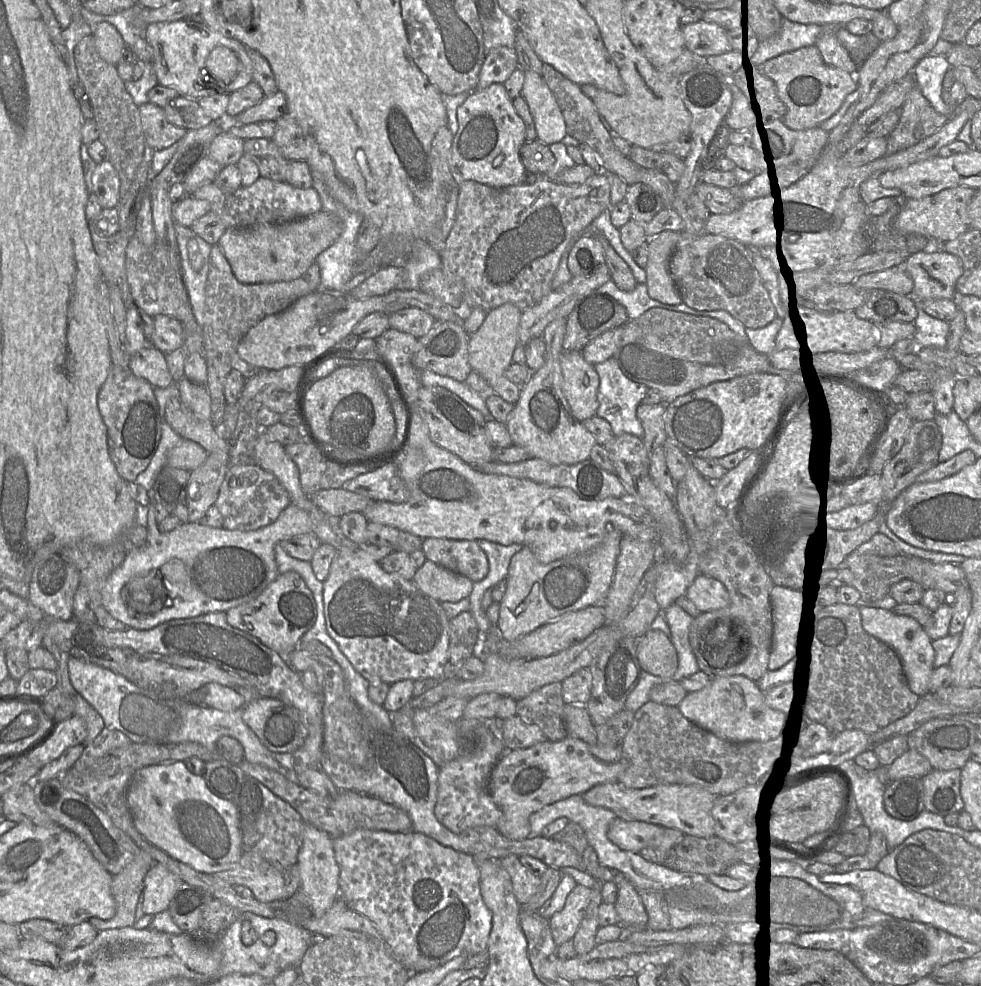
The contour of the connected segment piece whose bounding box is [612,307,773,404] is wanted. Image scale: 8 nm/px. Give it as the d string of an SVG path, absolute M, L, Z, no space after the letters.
M653 307L621 326L621 338L612 358L629 380L657 391L664 404L714 382L760 373L763 370L773 371L766 354L755 351L745 337L735 333L724 323L659 307Z

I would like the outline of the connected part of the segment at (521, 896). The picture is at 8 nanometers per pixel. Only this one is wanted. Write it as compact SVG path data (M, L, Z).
M508 855L499 860L500 865L510 876L513 893L518 903L526 905L537 892L541 877L533 875L520 862L516 855Z

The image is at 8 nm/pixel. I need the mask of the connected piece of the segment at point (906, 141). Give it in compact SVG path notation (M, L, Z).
M916 84L903 102L899 123L890 139L897 143L898 150L906 149L936 133L949 118L933 108Z

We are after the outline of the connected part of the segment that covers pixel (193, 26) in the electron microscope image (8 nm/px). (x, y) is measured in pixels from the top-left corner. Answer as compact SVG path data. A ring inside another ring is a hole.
M181 19L148 24L144 30L144 38L153 49L151 64L156 73L158 84L176 90L180 96L197 101L202 97L216 94L230 95L253 81L253 63L247 47L235 39L210 29L202 20ZM217 46L225 46L238 56L239 72L230 83L225 84L222 81L217 81L217 88L211 88L201 80L200 72L205 67L209 53Z

